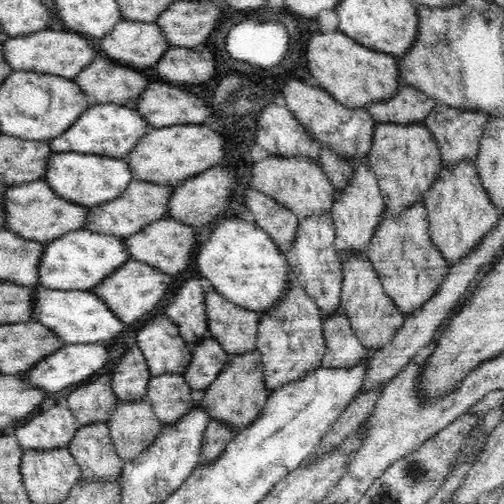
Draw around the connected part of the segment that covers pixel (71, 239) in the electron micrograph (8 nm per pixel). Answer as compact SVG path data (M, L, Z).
M82 229L64 233L48 244L42 253L38 280L42 286L63 291L89 291L110 276L120 265L130 261L124 237Z

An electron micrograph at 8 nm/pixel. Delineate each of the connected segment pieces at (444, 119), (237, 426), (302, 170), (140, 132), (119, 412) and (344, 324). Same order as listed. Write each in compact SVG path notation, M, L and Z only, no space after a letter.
M439 103L426 115L423 125L434 136L441 150L441 159L444 165L455 165L459 160L468 159L475 162L478 156L480 140L488 124L488 114L478 111L460 110L450 106L442 106Z
M252 350L230 356L230 361L224 365L212 384L201 393L199 402L206 409L209 419L224 421L236 433L246 428L261 413L269 393L264 380L262 355L260 351Z
M257 154L250 166L249 186L272 198L299 219L310 215L330 215L335 188L318 161L308 156Z
M95 102L86 112L80 113L78 120L64 132L62 136L50 139L51 152L77 152L84 154L97 154L122 159L136 144L140 144L140 138L148 134L150 125L131 105L101 104Z
M138 399L133 403L130 401L129 404L118 400L118 408L111 412L107 425L118 454L125 462L128 462L135 459L149 444L153 443L160 432L161 420L158 420L156 413L146 399Z
M344 308L338 309L329 317L323 317L322 330L326 340L323 365L328 368L351 367L360 359L368 359L373 355L360 343Z

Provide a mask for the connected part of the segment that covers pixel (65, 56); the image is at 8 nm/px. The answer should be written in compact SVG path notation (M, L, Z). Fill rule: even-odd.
M44 29L38 32L10 37L1 43L6 63L12 71L38 72L48 75L76 78L82 68L88 67L96 59L96 50L92 47L90 38L81 37L79 33L69 30L54 31Z

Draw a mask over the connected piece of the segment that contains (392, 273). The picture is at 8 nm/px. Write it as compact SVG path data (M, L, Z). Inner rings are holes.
M423 199L400 215L386 210L373 230L365 254L376 269L386 294L405 315L417 311L441 287L449 266L432 242Z

